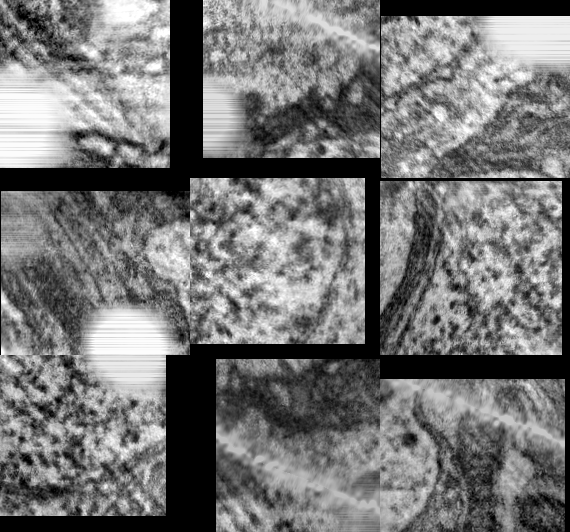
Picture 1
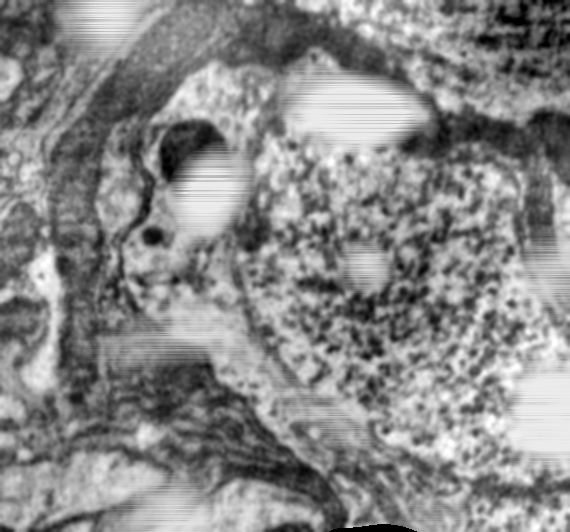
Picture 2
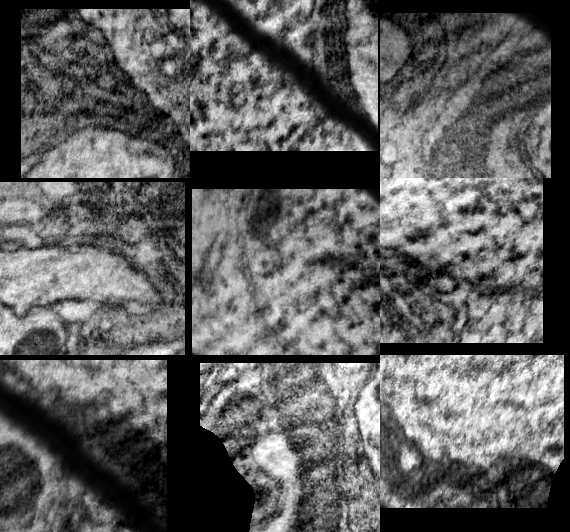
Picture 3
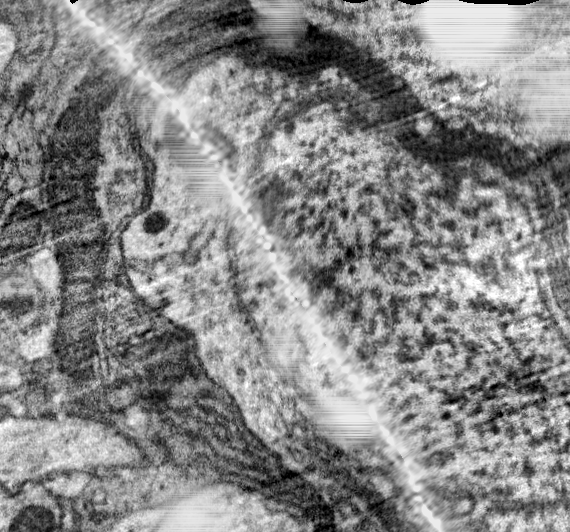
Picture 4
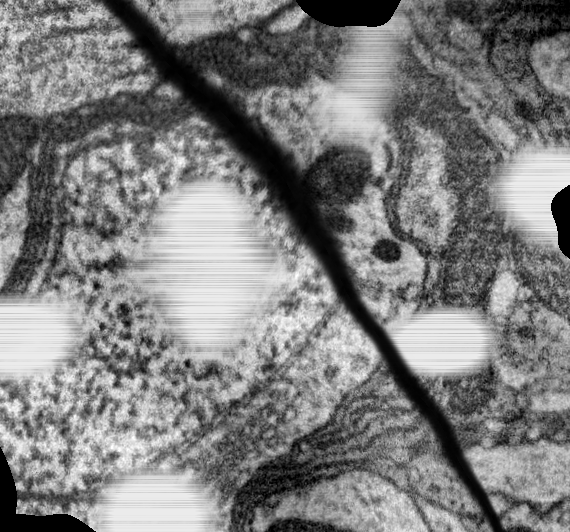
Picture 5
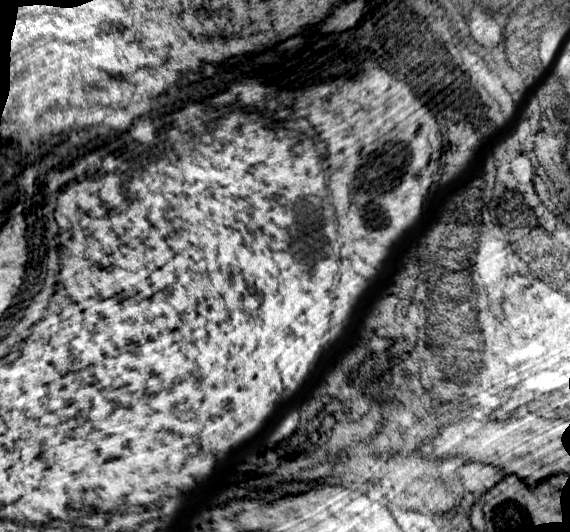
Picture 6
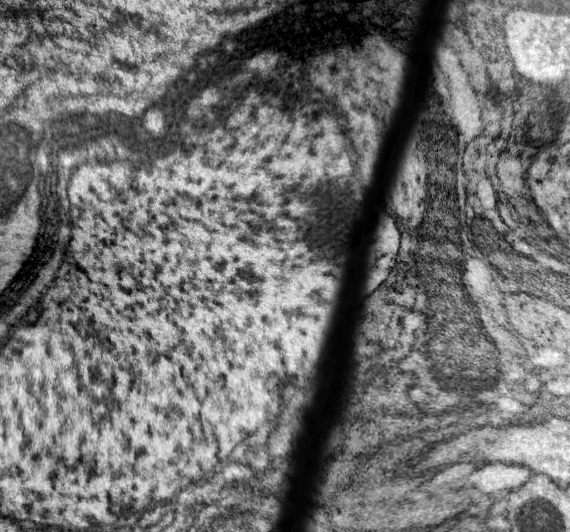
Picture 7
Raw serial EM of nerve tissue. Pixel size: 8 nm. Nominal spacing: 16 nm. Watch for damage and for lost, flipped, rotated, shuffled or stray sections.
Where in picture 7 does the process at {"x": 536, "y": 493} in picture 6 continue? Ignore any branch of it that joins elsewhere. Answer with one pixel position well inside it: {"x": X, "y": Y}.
{"x": 550, "y": 518}

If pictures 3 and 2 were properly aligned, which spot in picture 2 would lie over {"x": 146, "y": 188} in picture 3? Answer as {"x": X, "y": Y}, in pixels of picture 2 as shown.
{"x": 137, "y": 374}

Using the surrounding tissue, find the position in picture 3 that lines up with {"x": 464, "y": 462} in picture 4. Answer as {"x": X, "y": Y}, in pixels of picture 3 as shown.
{"x": 446, "y": 243}

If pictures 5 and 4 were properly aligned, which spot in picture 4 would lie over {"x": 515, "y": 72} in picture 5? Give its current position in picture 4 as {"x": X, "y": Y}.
{"x": 31, "y": 55}

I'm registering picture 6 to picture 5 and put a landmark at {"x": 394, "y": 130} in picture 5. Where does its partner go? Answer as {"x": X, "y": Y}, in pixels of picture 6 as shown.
{"x": 433, "y": 124}

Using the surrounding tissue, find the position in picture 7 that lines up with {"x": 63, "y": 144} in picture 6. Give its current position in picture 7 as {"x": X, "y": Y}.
{"x": 75, "y": 128}

